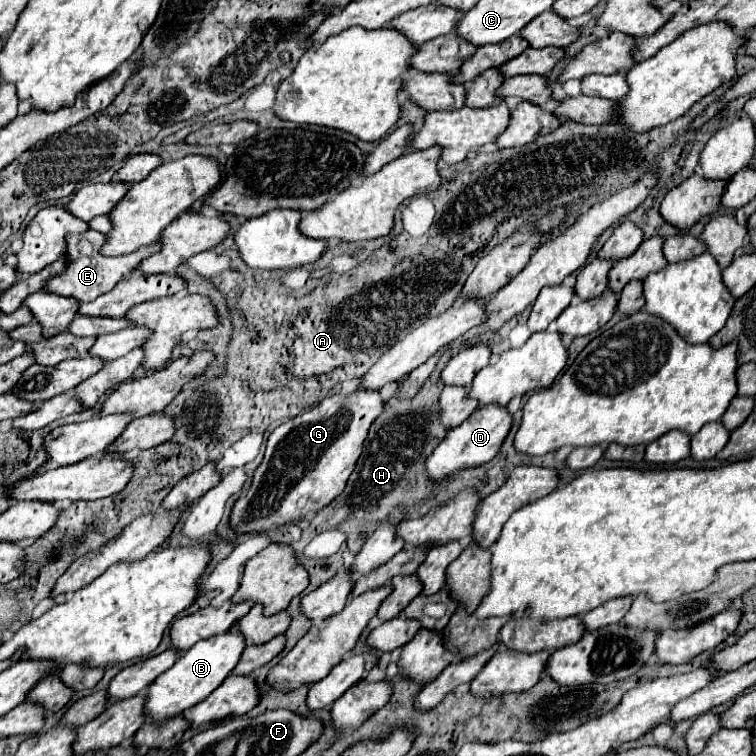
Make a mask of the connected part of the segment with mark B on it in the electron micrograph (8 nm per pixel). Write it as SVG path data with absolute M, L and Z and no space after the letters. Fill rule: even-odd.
M231 627L229 631L225 631L221 635L195 643L187 653L183 653L179 657L179 661L169 671L159 675L159 679L155 679L155 683L151 683L151 687L147 687L147 691L145 691L147 721L161 723L163 719L171 719L171 715L183 713L185 709L189 709L189 707L197 705L199 701L203 701L205 697L209 697L209 693L215 691L223 683L223 679L235 669L245 647L247 647L247 641L237 627Z

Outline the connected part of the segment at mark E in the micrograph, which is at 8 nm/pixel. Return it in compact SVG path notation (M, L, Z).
M89 229L81 235L67 235L65 243L67 243L67 253L65 253L67 255L67 269L65 269L65 273L49 279L43 287L43 291L63 295L63 297L73 297L77 301L91 301L91 299L97 299L99 295L111 291L111 287L115 287L117 281L121 281L131 271L135 271L137 263L141 263L147 255L151 255L159 249L159 243L155 243L155 245L141 247L141 249L127 253L127 255L101 257L99 247L103 245L103 233L93 231L93 229Z

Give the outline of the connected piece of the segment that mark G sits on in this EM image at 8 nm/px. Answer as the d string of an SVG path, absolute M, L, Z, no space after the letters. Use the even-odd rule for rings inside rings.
M355 389L353 393L335 393L273 429L267 437L265 459L253 475L253 485L235 501L231 527L235 531L267 531L329 505L343 491L369 427L383 413L383 407L385 401L379 391Z

